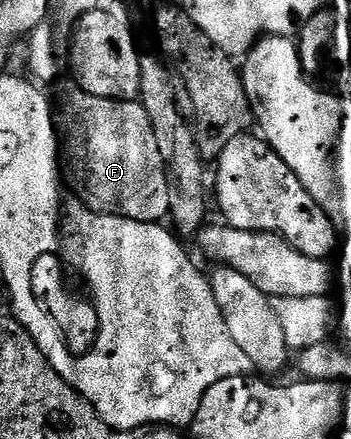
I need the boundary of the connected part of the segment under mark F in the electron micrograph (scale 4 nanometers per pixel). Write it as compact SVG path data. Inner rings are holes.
M73 82L67 84L59 83L58 104L53 109L54 126L58 133L58 142L60 145L60 160L64 165L64 176L67 181L74 183L74 192L79 201L85 204L92 212L101 212L103 216L123 216L136 222L148 222L157 224L165 221L170 215L168 206L168 178L164 170L164 158L160 158L160 146L156 146L156 134L152 134L152 122L148 118L148 110L138 100L109 100L108 98L96 98L88 94L82 87Z

